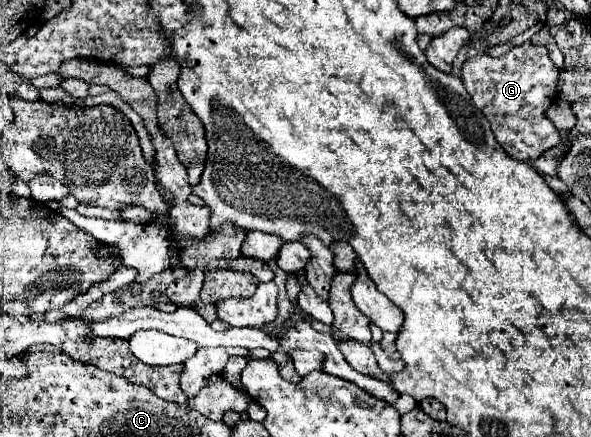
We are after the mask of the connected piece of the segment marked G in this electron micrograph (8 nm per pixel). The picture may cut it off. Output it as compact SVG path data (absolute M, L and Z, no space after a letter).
M532 42L516 46L500 58L474 56L462 66L462 82L472 102L488 118L504 152L520 162L534 162L546 150L560 144L560 132L544 116L546 108L556 98L558 74L560 70L548 58L546 46Z

